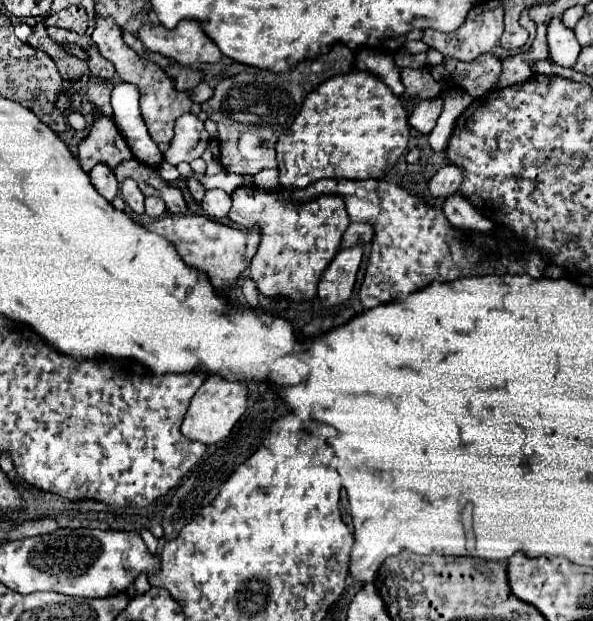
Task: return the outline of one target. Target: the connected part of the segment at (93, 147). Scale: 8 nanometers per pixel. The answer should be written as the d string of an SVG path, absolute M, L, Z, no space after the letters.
M98 117L94 121L90 135L78 145L78 151L84 171L90 171L96 163L106 163L110 169L114 169L120 161L132 159L132 151L128 149L124 137L106 117Z

